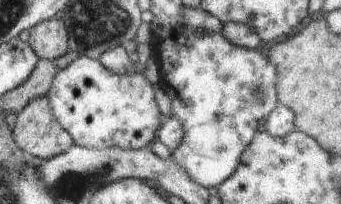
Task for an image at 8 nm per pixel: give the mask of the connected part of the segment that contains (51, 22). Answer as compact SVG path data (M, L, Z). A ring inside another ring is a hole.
M56 16L29 29L27 43L40 59L55 61L68 50L68 32L65 23Z

